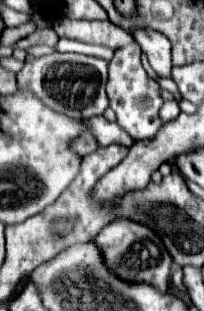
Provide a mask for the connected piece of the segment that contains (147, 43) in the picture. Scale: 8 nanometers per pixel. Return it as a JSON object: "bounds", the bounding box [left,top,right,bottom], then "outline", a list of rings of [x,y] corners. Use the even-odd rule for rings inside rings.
{"bounds":[131,29,171,77],"outline":[[[133,29],[131,35],[147,55],[151,67],[159,77],[171,77],[171,43],[169,39],[153,29]]]}

